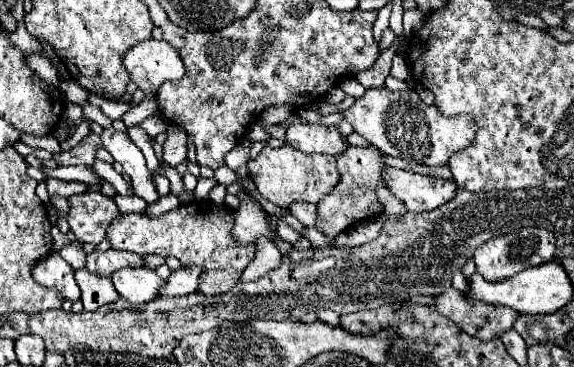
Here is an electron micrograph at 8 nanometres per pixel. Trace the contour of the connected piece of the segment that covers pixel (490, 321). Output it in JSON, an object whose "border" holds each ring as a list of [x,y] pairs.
{"border":[[[450,287],[444,295],[438,295],[434,307],[444,317],[452,319],[464,333],[484,341],[510,331],[518,319],[516,311],[510,311],[504,305],[472,301],[454,287]]]}

